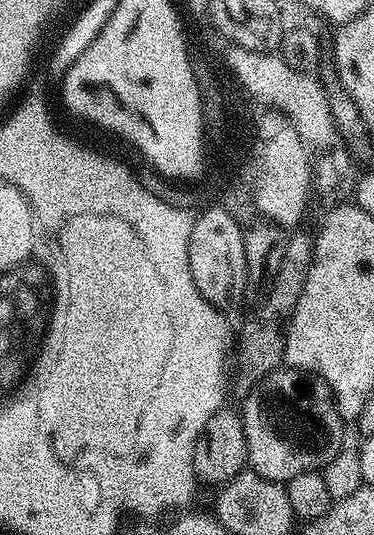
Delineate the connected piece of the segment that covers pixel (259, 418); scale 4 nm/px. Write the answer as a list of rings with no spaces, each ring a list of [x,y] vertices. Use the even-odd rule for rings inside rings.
[[[284,366],[268,373],[249,392],[252,393],[245,398],[244,408],[242,407],[248,464],[251,471],[257,472],[262,478],[286,482],[297,474],[321,471],[326,462],[330,462],[330,458],[334,458],[334,454],[338,454],[340,449],[345,447],[345,421],[340,418],[336,401],[332,399],[330,386],[320,377]]]

